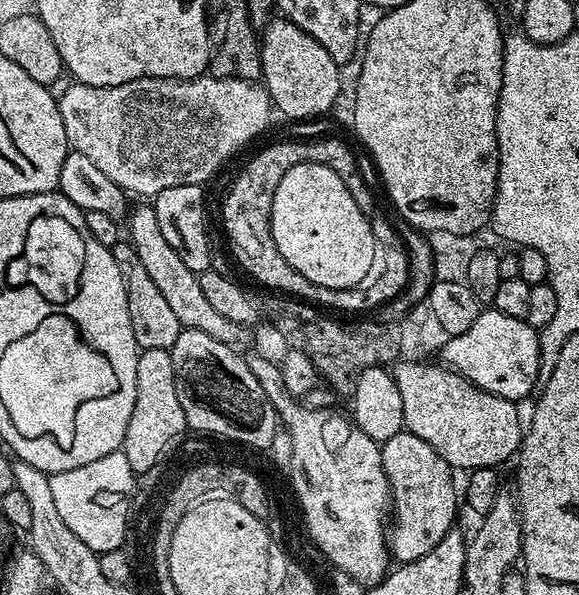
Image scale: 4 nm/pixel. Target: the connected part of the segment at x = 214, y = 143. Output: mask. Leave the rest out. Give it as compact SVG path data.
M201 76L198 78L139 78L130 80L126 84L114 84L113 86L87 86L81 82L71 84L64 90L64 95L59 95L60 111L62 112L62 124L66 124L66 136L68 145L75 153L86 156L94 168L106 172L114 184L118 184L129 195L148 194L154 196L162 192L162 188L178 188L178 184L194 184L199 186L207 183L207 178L212 178L224 166L227 158L232 158L251 138L256 138L268 126L268 121L274 115L272 99L268 91L260 82L247 82L241 78L218 78L215 76Z

